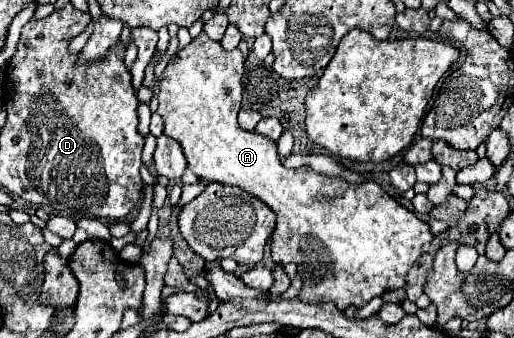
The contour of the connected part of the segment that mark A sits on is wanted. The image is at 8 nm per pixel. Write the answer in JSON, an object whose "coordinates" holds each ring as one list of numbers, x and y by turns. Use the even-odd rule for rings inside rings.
{"coordinates":[[201,32,197,38,193,38,191,44,185,46,185,50,179,52,179,58,177,58,177,62,175,62,173,66,167,66,167,68,165,68,163,78,161,78,161,82,159,82,159,108,157,108,157,112,159,112,159,114,163,116,163,120,165,120,165,132,163,132,163,134,175,138,175,140,183,146,185,156,187,156,189,170,191,170,193,174,197,174,197,176,199,176,201,180,205,180,205,182,219,182,219,184,239,186,241,190,245,190,245,192,257,196,259,200,263,200,263,202,275,212,275,216,277,216,277,226,275,226,275,230,273,230,273,234,271,234,271,256,273,256,275,262,293,262,293,264,297,264,297,274,299,274,301,280,303,280,303,288,301,288,301,292,299,292,299,300,301,300,301,302,307,302,307,304,331,302,331,304,335,304,339,310,345,310,345,308,349,308,349,306,361,308,361,306,365,306,373,296,379,296,379,294,383,294,383,292,387,292,387,290,403,288,403,286,405,286,405,276,407,276,407,272,409,272,411,266,421,258,421,248,423,248,423,244,427,244,427,242,431,242,431,240,435,238,435,236,431,234,429,224,423,222,423,220,419,220,413,212,409,212,409,210,407,210,405,206,401,206,399,202,395,202,377,182,371,182,371,180,369,180,369,182,365,182,365,184,353,186,353,184,349,184,349,182,345,182,345,180,341,180,341,178,327,178,327,176,323,176,323,174,317,174,311,166,301,166,301,168,297,168,297,170,285,168,283,162,281,162,281,158,279,158,279,152,277,152,277,142,273,142,271,138,261,136,261,134,257,134,257,132,247,132,247,130,243,130,243,128,239,126,239,122,237,122,237,112,239,112,241,100,243,100,243,96,241,96,241,94,243,94,243,86,241,86,243,68,245,68,245,58,243,58,243,54,239,52,239,48,235,48,235,50,229,52,229,50,225,50,225,48,221,46,221,42,211,40,211,38,209,38,207,34,203,34,203,32]]}

